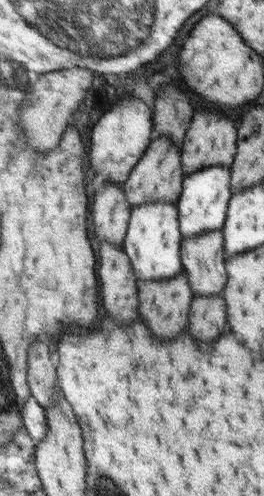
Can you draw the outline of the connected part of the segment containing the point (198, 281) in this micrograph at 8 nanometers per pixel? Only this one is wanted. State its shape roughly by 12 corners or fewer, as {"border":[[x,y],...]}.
{"border":[[224,230],[183,240],[196,298],[229,282]]}

